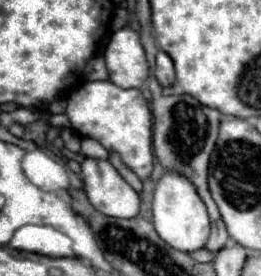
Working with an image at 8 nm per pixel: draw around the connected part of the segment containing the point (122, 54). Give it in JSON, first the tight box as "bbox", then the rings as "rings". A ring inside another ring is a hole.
{"bbox":[105,27,149,89],"rings":[[[123,27],[111,35],[105,47],[105,65],[109,79],[123,89],[141,87],[149,75],[149,65],[139,39],[139,33],[131,27]]]}

